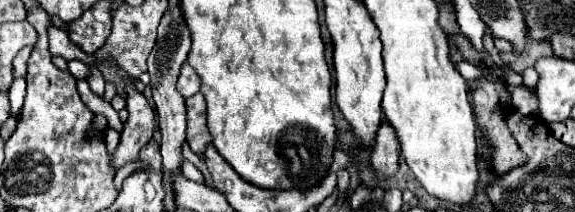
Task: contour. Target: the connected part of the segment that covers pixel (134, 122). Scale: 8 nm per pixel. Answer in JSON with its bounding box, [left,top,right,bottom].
[109,88,155,170]

